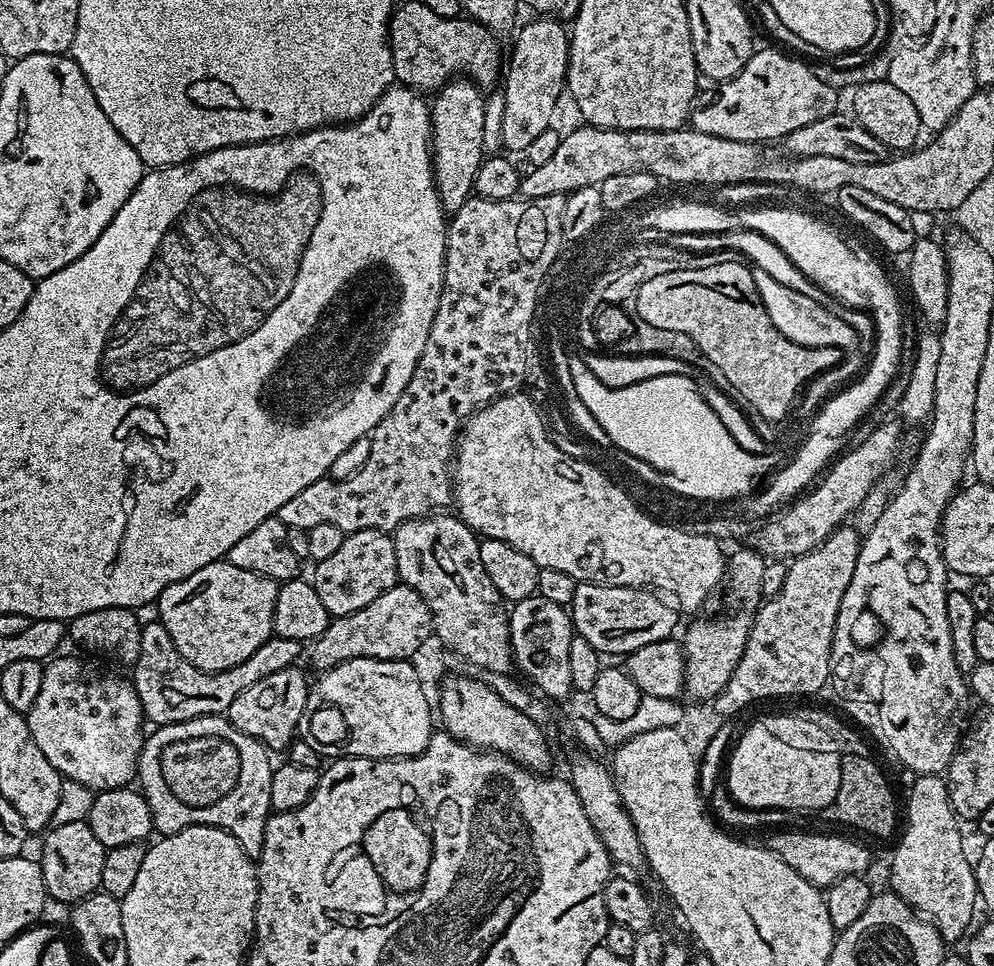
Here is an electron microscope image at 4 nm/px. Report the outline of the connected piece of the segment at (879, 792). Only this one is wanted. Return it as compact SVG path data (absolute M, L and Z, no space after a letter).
M857 754L849 756L841 755L838 761L838 794L834 802L829 804L826 812L830 814L840 824L849 824L852 828L857 828L860 832L869 832L872 836L888 836L892 831L895 833L898 828L898 816L896 820L896 796L892 793L892 788L888 785L888 780L884 777L884 772L873 761L871 755L863 757Z

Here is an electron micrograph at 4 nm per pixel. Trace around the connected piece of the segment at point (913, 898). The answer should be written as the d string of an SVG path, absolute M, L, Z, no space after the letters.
M917 775L908 792L908 817L903 817L902 831L899 833L900 841L892 852L892 873L888 880L891 891L902 897L907 904L915 908L921 916L936 925L938 934L944 939L945 945L952 946L955 940L963 941L969 935L968 923L978 908L978 893L976 890L976 870L973 861L968 860L964 853L964 836L960 833L962 827L956 811L948 797L948 785L943 775L921 776Z

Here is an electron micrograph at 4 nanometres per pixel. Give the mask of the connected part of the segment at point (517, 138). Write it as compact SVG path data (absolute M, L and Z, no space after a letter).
M532 19L536 20L530 21L512 44L512 57L509 60L507 57L506 75L502 80L504 109L500 143L505 149L509 148L509 153L527 153L530 142L534 142L542 130L553 127L552 115L556 112L556 103L566 92L569 29L559 20Z

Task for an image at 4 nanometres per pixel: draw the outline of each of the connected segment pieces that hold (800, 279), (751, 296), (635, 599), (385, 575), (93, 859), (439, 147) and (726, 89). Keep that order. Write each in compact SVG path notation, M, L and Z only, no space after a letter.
M737 231L726 233L678 233L671 237L670 243L674 247L681 248L684 251L690 252L714 252L728 249L730 251L738 251L743 256L745 261L751 262L755 267L766 270L766 274L770 274L770 278L775 278L777 282L782 282L782 286L790 286L790 290L798 290L798 294L802 294L806 298L811 298L813 302L818 302L818 306L823 306L824 309L830 310L830 314L834 314L838 318L842 318L842 322L846 322L846 326L850 326L850 330L854 330L857 341L861 345L871 345L876 336L875 322L872 317L865 311L859 308L849 308L842 301L837 300L826 289L822 289L815 284L811 278L807 277L790 260L783 250L772 241L768 241L766 237L756 231Z
M723 262L722 265L704 267L704 272L676 272L676 276L660 276L660 280L653 278L652 284L640 292L640 312L644 312L652 324L660 324L660 328L680 328L680 332L696 336L696 340L700 340L700 348L704 348L704 352L708 352L708 356L728 372L728 380L740 388L746 402L756 404L756 408L765 414L791 413L805 385L835 367L842 359L839 348L811 348L790 342L790 338L770 322L770 314L766 314L766 306L762 306L758 286L754 286L752 268L744 262Z
M580 582L576 585L570 605L572 627L601 654L627 654L638 650L638 646L650 646L650 642L667 640L675 633L672 631L676 628L677 609L672 609L667 602L663 595L646 588Z
M378 530L347 533L342 547L332 557L315 561L313 568L316 569L310 575L310 582L314 590L318 590L318 598L322 598L322 606L326 606L328 615L332 618L354 614L354 610L370 606L374 598L398 582L392 536Z
M85 821L66 822L66 826L49 827L43 833L44 849L38 855L38 863L44 879L44 890L60 904L71 906L79 900L85 900L100 888L102 882L102 862L105 848L98 838L94 838L94 830Z
M453 78L435 93L430 104L432 114L432 171L436 173L436 192L445 213L457 212L473 195L480 163L485 160L485 93L468 78Z
M772 48L753 51L737 76L721 80L713 88L716 88L713 92L701 91L697 95L692 105L690 127L702 134L714 134L714 138L730 138L734 142L779 141L794 130L836 112L837 89L832 89L802 61Z

